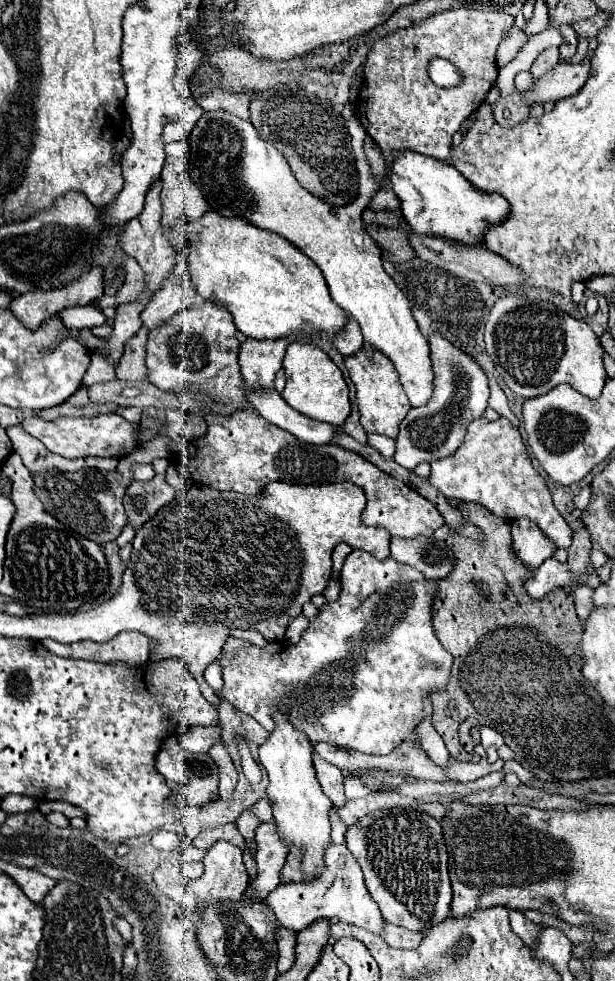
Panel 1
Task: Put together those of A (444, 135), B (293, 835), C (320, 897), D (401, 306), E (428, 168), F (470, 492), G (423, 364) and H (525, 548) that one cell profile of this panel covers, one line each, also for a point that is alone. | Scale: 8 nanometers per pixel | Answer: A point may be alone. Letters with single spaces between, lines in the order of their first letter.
A
B
C
D G
E
F
H

